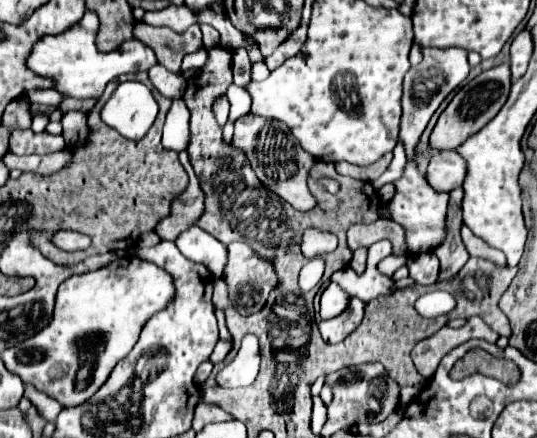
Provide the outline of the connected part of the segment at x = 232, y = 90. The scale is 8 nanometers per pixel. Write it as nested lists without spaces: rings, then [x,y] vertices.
[[[229,84],[227,88],[227,98],[231,102],[231,112],[229,112],[229,120],[235,122],[239,116],[243,116],[247,112],[245,106],[251,106],[251,98],[247,94],[245,88],[239,88],[235,84]]]

